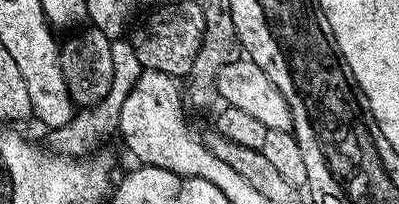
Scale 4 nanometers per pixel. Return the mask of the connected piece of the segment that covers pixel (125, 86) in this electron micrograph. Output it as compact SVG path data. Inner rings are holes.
M116 38L112 40L111 54L113 57L113 81L110 90L107 91L106 98L102 98L91 108L79 109L73 118L64 127L51 129L48 135L47 147L53 155L64 156L68 159L81 159L91 155L94 149L106 136L115 135L119 131L122 107L126 102L126 97L137 84L138 78L144 69L138 61L137 54L131 41L126 38Z

